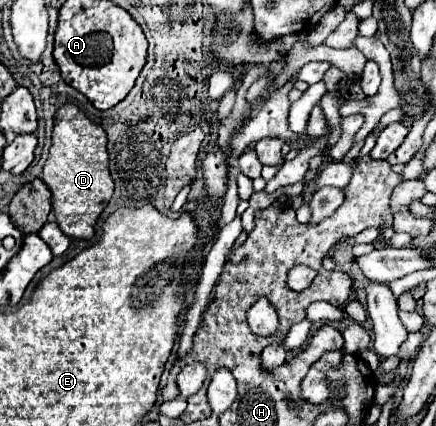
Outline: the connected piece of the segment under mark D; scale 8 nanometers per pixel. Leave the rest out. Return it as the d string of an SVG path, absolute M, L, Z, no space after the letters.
M73 103L63 105L55 113L53 145L49 149L49 159L43 167L43 181L51 189L53 213L59 227L69 237L91 239L95 233L95 221L99 219L101 211L113 195L113 179L109 173L105 131L89 121L85 113Z

